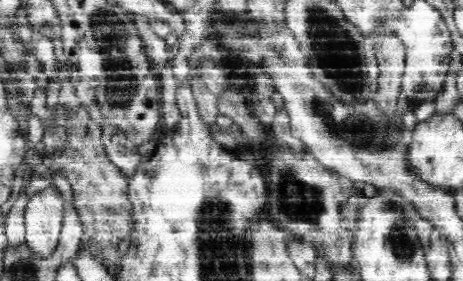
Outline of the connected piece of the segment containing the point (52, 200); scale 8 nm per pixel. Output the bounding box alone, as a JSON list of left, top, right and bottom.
[25,185,66,256]

